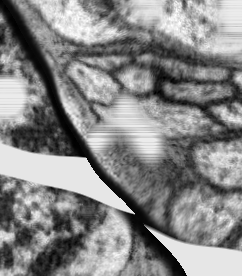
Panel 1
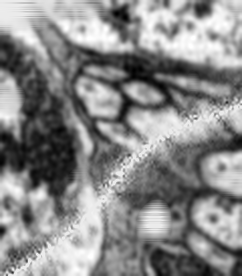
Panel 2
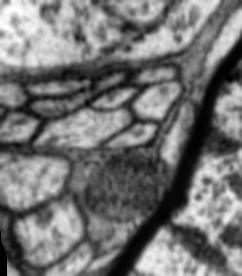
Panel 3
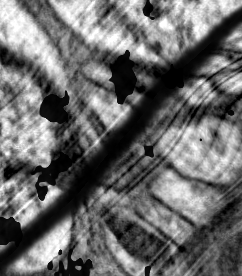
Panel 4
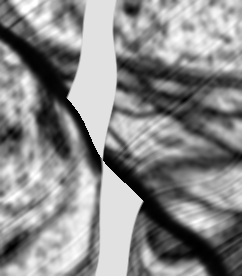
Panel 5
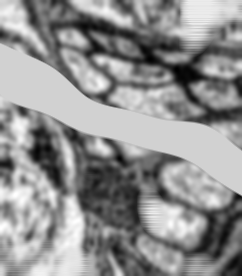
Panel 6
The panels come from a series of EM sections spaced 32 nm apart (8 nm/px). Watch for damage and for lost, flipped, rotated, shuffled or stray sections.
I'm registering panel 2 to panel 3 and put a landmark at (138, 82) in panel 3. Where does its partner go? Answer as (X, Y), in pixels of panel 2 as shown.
(113, 76)

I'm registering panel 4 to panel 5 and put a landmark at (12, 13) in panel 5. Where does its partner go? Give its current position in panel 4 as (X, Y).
(59, 20)

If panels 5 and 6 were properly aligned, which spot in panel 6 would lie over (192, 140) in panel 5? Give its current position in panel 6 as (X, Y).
(191, 105)

